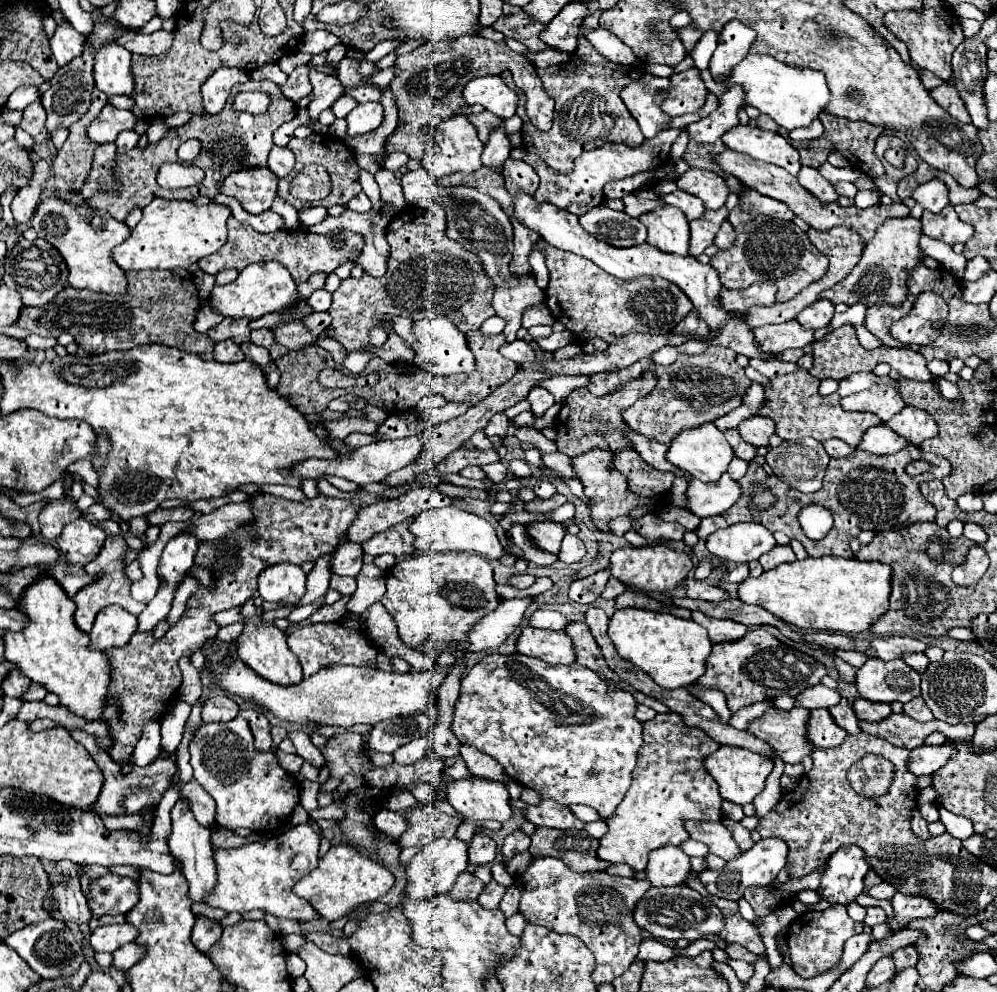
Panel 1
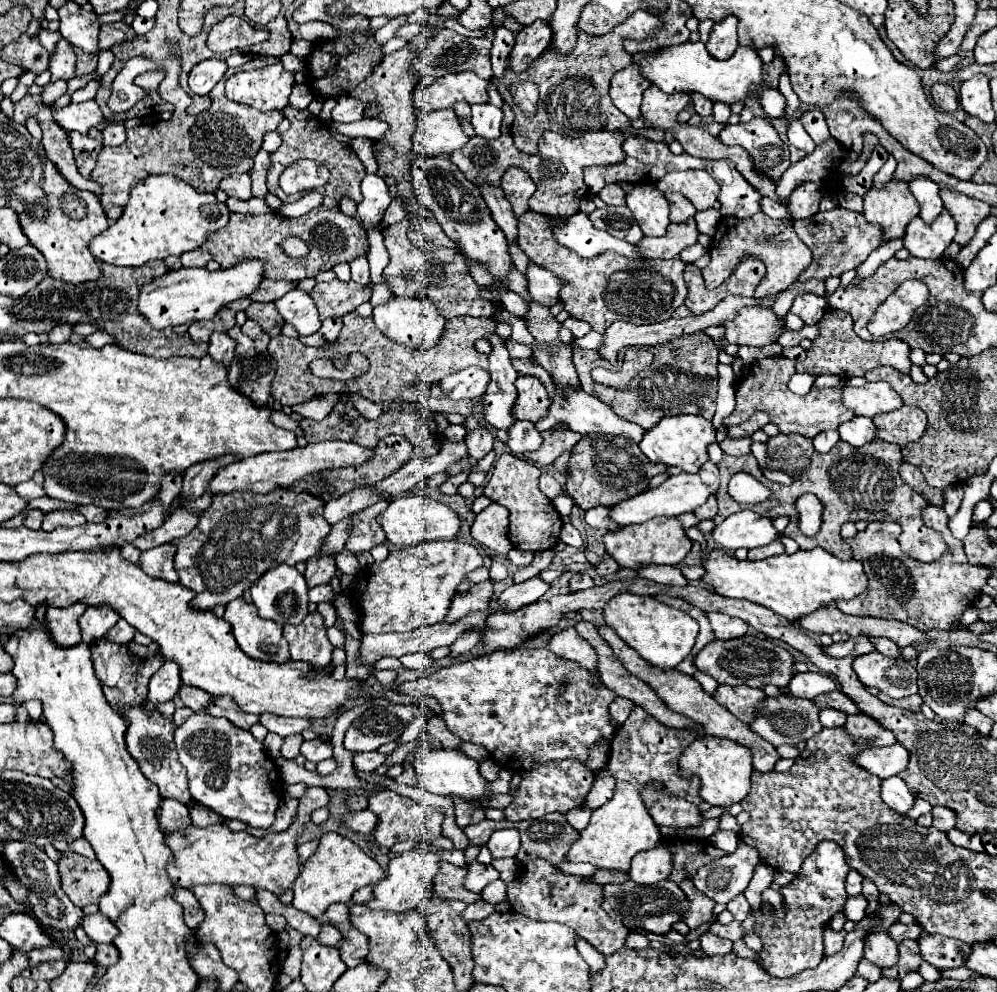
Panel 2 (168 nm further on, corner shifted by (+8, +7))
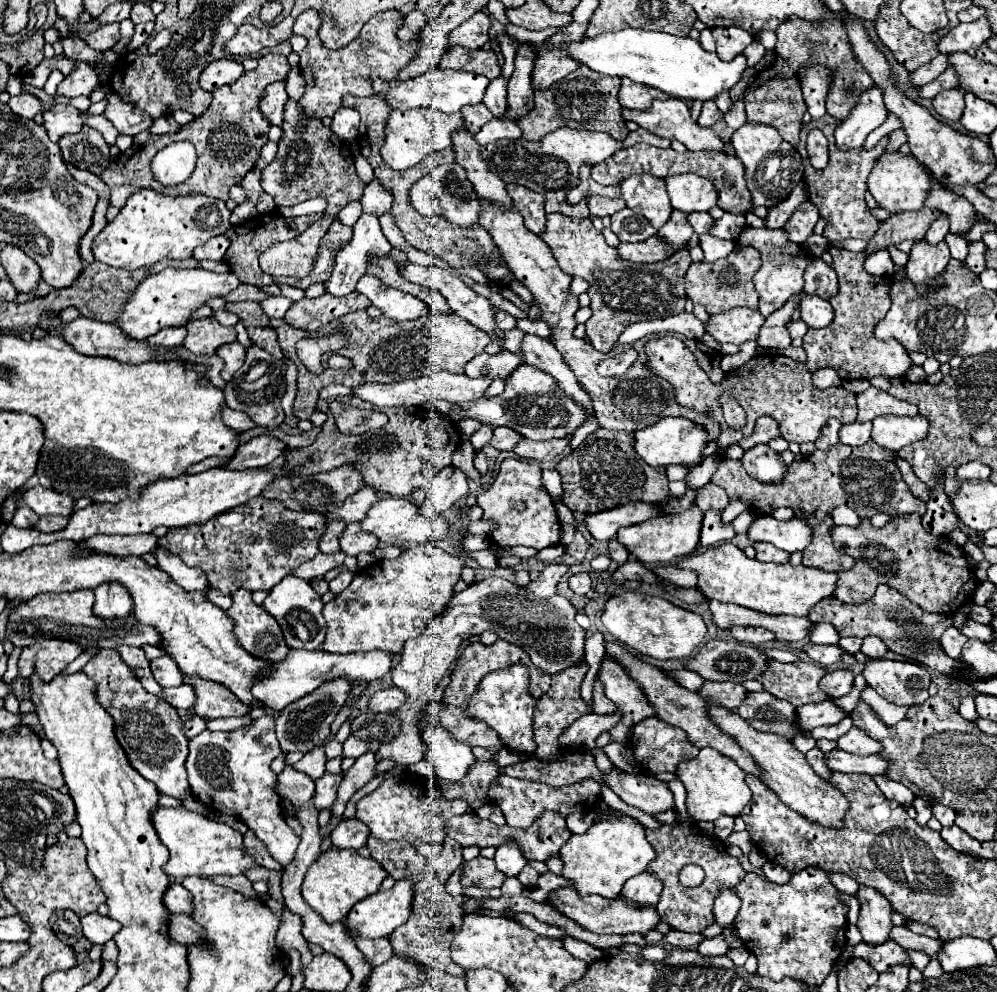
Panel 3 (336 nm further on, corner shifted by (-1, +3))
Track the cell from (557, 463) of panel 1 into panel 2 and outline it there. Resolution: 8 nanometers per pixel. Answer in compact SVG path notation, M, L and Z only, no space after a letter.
M516 421L511 424L511 428L507 430L509 438L507 438L507 446L513 454L523 454L529 450L539 448L539 444L543 442L541 434L537 432L537 428L529 421Z

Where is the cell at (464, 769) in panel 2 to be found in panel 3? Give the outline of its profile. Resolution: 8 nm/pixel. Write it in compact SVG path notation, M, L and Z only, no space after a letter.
M436 718L426 726L422 740L426 744L424 758L436 768L438 778L446 782L460 782L476 764L472 748L452 740L448 736L448 730L444 730Z

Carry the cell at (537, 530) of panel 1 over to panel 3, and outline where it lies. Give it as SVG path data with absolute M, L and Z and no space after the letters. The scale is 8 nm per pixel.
M506 458L500 464L494 484L478 494L478 506L484 510L484 520L494 520L498 530L492 532L492 542L500 546L530 546L548 548L560 544L560 522L548 490L542 484L542 468L536 462Z

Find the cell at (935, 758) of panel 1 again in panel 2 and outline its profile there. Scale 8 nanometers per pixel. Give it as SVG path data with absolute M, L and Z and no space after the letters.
M901 744L885 746L885 748L867 748L855 756L851 762L865 768L869 774L879 778L889 778L907 768L907 750Z

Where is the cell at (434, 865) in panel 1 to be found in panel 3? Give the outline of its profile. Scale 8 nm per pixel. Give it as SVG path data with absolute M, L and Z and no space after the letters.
M398 880L390 890L380 890L364 898L346 916L346 928L356 930L364 938L390 936L408 920L414 890L416 886L412 886L412 880Z

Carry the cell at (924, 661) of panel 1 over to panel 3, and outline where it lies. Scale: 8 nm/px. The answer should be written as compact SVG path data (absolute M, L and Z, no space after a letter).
M866 636L860 652L864 652L870 658L884 658L886 652L888 652L888 646L880 638L876 638L876 636Z

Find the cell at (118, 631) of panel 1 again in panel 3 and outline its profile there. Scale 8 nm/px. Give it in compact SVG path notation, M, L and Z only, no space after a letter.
M102 584L100 588L94 588L94 612L102 620L114 620L130 616L132 612L132 598L128 596L128 590L120 584Z

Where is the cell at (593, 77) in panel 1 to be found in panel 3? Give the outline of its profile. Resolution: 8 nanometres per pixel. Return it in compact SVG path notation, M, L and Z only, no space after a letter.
M580 66L576 72L568 74L564 80L552 84L552 88L536 88L534 90L534 108L524 114L516 124L522 130L522 138L528 142L542 140L548 132L558 130L560 126L576 128L576 130L598 130L606 132L616 140L624 140L628 136L626 120L622 116L622 106L618 102L620 78L600 76L590 68Z

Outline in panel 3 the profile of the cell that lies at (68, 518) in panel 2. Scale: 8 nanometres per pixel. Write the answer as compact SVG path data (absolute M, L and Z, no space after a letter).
M44 516L44 518L40 518L36 528L40 532L58 532L60 528L64 528L64 524L68 524L68 520L70 520L70 516Z

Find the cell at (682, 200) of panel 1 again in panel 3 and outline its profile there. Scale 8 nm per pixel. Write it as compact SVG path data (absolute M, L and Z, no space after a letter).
M674 210L670 220L658 230L658 234L676 248L680 244L686 244L694 232L692 232L692 226L688 224L688 214Z

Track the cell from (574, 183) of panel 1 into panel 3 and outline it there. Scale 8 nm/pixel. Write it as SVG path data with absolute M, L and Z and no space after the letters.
M558 128L544 136L540 142L526 142L522 138L518 140L498 140L492 144L482 146L482 160L488 164L488 168L500 176L504 182L514 182L526 188L532 188L540 192L546 198L546 212L560 212L564 216L574 218L588 218L588 198L586 196L580 204L568 204L566 194L570 188L574 188L580 182L580 168L582 166L596 166L604 162L608 156L614 156L618 150L624 150L636 142L648 142L658 148L668 148L672 142L666 138L660 138L656 134L646 132L644 128L638 128L630 132L624 142L610 138L608 134L600 132L588 132L588 130L572 130L572 128Z

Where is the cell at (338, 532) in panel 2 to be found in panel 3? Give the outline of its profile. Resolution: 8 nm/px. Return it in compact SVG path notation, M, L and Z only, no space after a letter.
M340 550L340 552L334 552L334 554L324 554L324 552L318 552L312 560L304 562L300 568L296 568L296 574L294 576L300 576L304 580L312 580L314 576L324 576L328 570L336 568L336 566L342 566L346 554Z

